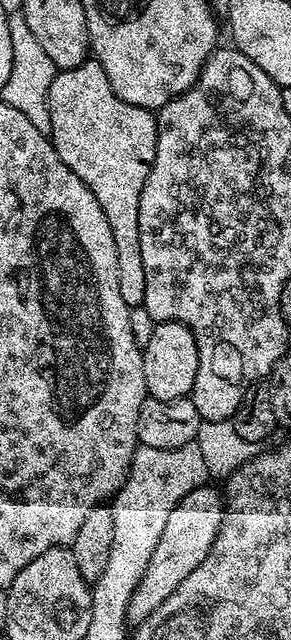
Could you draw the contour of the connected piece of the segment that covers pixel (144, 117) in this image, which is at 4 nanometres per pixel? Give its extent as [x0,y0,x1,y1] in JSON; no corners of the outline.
[48,58,158,308]

